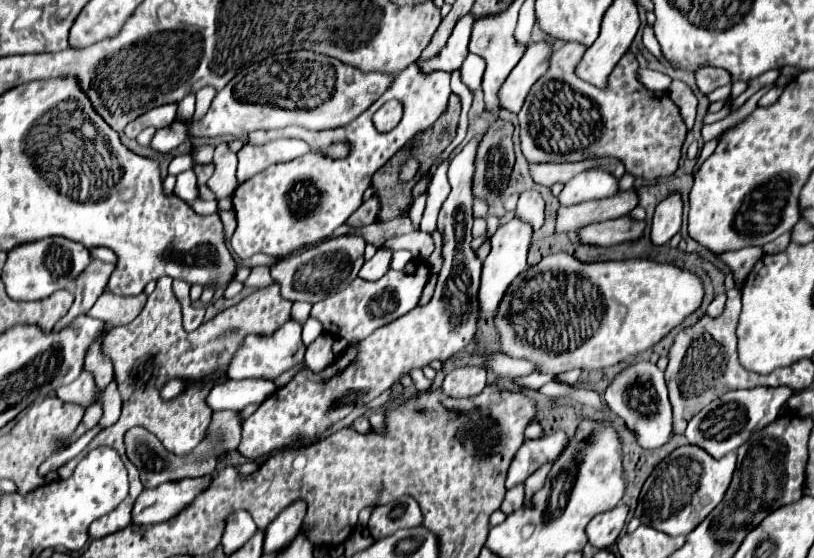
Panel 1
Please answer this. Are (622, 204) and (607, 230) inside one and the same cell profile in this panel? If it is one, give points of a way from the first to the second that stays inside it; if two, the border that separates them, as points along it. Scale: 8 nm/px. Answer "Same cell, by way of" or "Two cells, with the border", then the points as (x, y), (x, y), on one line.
Two cells, with the border (576, 235), (582, 227), (587, 227), (592, 225), (592, 223), (601, 223), (602, 221), (617, 219), (618, 217), (630, 214)

